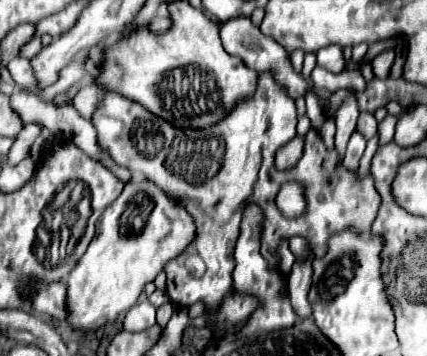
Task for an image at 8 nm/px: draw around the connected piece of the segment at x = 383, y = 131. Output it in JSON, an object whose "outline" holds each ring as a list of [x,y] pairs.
{"outline":[[[386,116],[380,124],[378,124],[378,146],[386,146],[394,140],[394,126],[396,126],[398,118],[396,116]]]}

